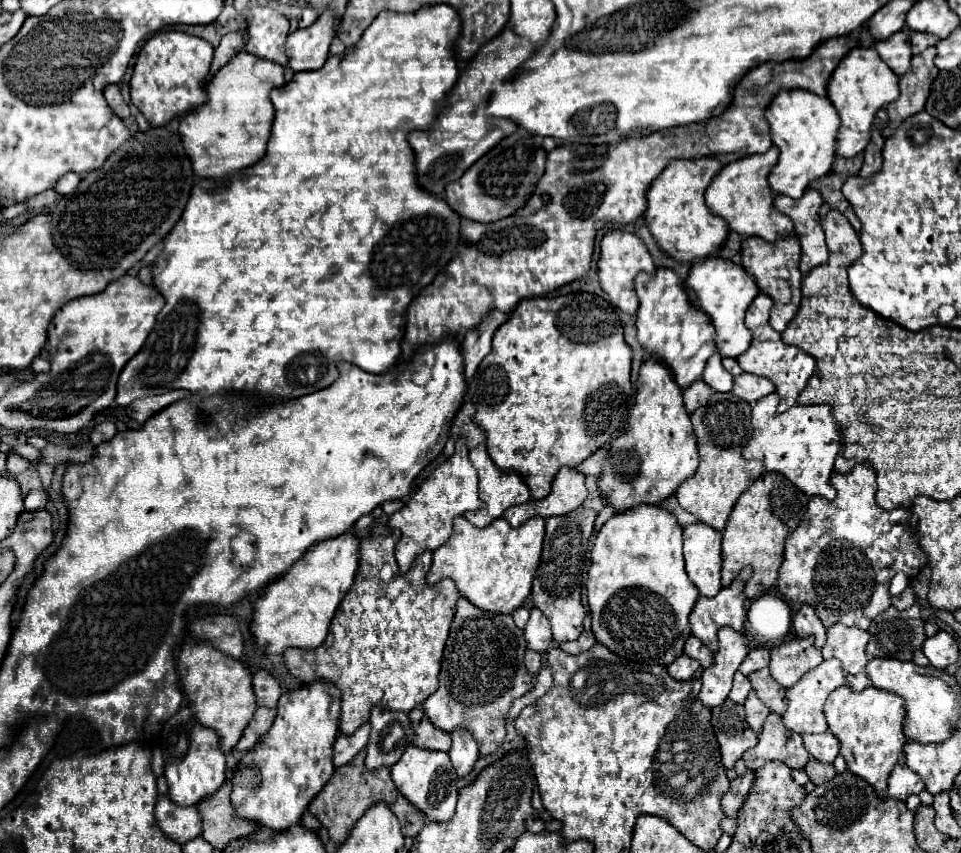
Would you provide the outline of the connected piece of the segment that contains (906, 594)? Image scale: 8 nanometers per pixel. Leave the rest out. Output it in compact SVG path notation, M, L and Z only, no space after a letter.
M908 586L902 594L892 596L892 606L898 608L898 610L908 610L908 608L914 604L914 600L916 600L914 590L912 590L912 586Z

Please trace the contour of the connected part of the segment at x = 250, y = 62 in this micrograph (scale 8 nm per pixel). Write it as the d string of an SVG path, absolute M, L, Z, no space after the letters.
M236 54L208 82L208 100L180 118L178 136L192 162L192 172L200 178L226 178L262 158L274 122L270 90L284 84L284 68L274 66L254 54Z

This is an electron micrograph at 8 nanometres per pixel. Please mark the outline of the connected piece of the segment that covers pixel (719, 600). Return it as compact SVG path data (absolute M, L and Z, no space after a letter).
M736 580L730 586L722 588L716 596L700 596L692 614L690 628L692 634L698 636L706 646L716 652L718 650L718 630L720 626L732 626L734 630L742 630L746 620L744 610L744 582Z

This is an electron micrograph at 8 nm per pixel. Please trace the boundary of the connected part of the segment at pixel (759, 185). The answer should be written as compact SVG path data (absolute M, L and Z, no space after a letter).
M772 146L764 154L752 154L734 160L714 176L710 188L706 190L708 208L722 216L734 232L744 236L760 236L768 242L776 242L780 238L794 234L794 222L774 208L774 192L768 186L768 174L778 162L778 154L780 150Z

